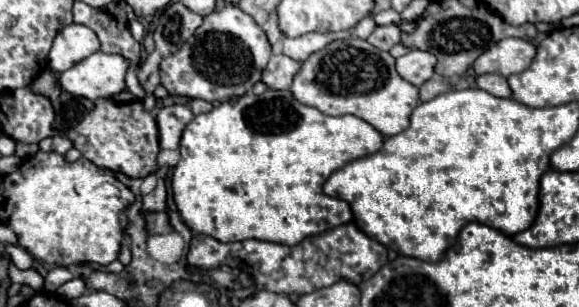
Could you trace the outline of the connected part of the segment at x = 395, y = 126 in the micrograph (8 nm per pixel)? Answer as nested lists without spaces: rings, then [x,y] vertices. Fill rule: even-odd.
[[[359,37],[333,41],[305,59],[301,71],[293,79],[291,91],[295,99],[317,107],[325,115],[351,113],[371,123],[385,137],[405,131],[405,127],[409,127],[409,115],[419,103],[419,87],[397,73],[395,57]]]

